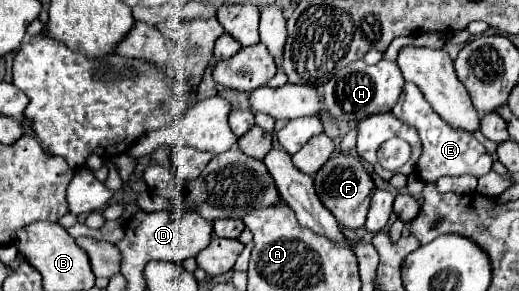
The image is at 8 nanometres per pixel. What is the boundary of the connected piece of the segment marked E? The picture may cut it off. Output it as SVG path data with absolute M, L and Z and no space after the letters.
M412 82L404 84L402 96L400 96L398 104L392 108L392 114L398 120L416 128L420 134L424 150L416 164L416 172L422 182L436 182L442 176L464 176L464 174L478 178L478 176L484 176L486 172L490 172L492 156L484 150L484 146L472 134L468 134L464 130L456 130L454 126L450 126L448 122L438 118L436 110L432 110L432 106L424 100L420 88L416 88Z

